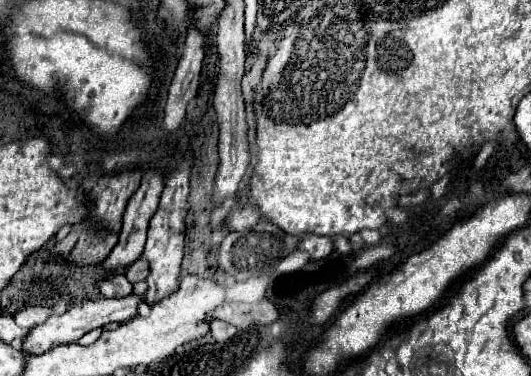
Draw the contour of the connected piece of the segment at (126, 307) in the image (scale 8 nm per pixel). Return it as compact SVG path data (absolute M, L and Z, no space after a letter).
M125 295L125 297L119 297L119 299L105 299L105 297L99 297L99 299L85 299L81 303L77 303L75 307L71 307L67 313L63 315L53 315L49 317L45 323L37 325L31 329L31 333L25 337L21 349L27 351L29 355L41 355L57 345L67 345L67 343L75 343L81 335L85 335L87 331L91 329L97 329L97 327L103 327L107 323L113 323L113 321L119 321L119 323L125 323L127 319L133 319L133 315L137 315L137 305L143 301L143 295Z

